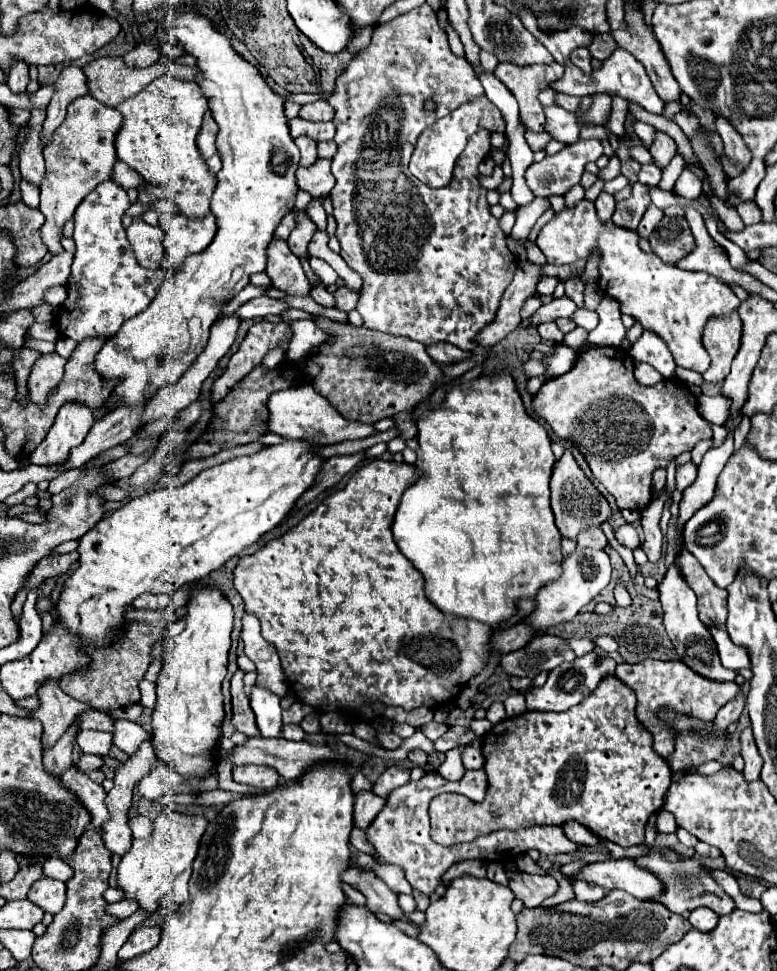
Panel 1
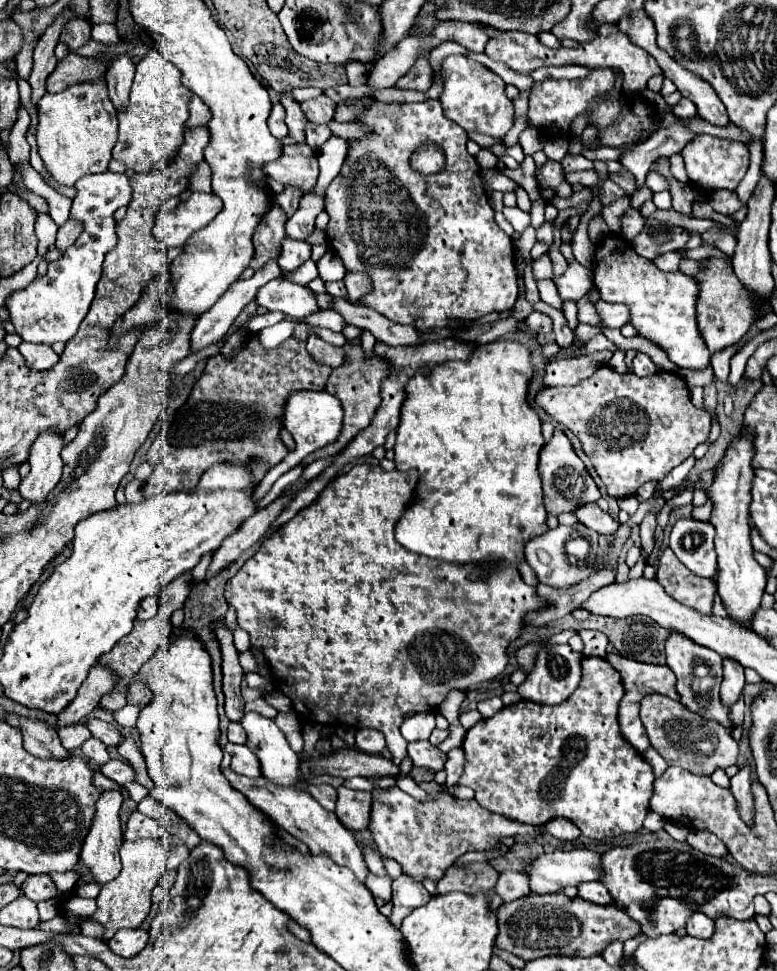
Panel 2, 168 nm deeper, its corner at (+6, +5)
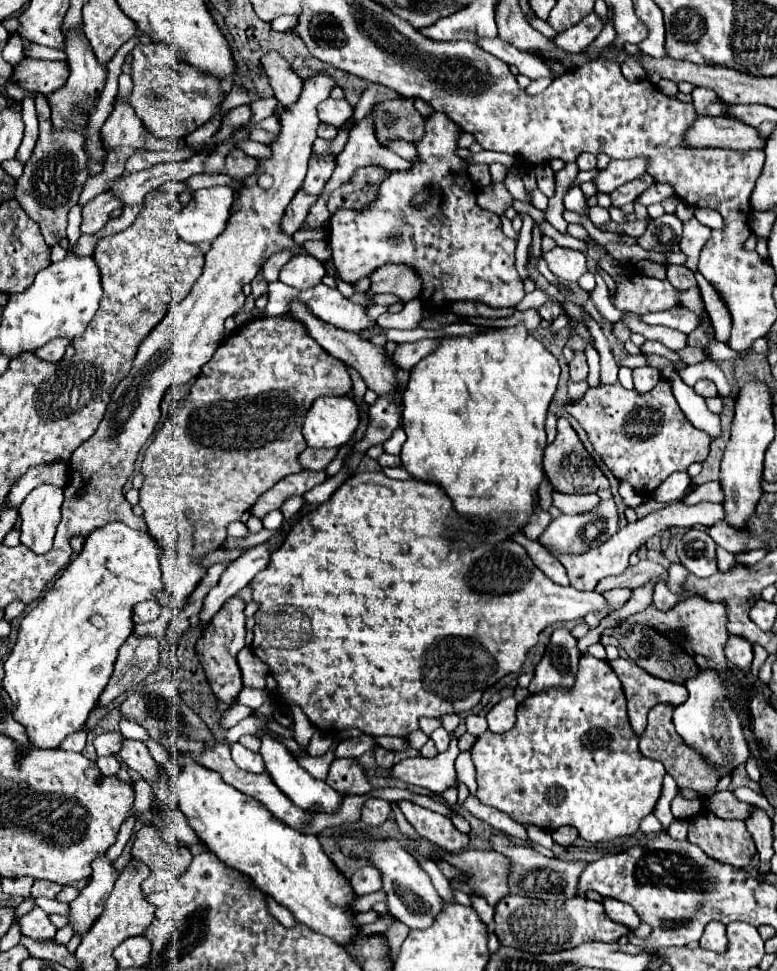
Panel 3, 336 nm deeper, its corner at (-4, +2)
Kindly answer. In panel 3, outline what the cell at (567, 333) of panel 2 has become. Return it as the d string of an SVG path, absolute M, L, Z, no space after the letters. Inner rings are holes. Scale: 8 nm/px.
M576 353L574 361L570 361L570 381L584 381L588 375L588 363L584 353Z

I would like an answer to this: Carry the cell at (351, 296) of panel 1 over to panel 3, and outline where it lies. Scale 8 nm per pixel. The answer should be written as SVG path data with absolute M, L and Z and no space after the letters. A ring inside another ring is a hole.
M382 265L372 275L372 293L394 293L404 303L416 299L422 291L422 281L418 281L418 273L408 269L408 265Z

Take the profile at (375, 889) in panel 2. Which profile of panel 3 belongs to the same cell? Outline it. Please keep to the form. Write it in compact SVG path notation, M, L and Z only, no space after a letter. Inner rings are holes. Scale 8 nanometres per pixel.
M358 867L350 877L356 895L366 895L380 889L380 873L374 867Z

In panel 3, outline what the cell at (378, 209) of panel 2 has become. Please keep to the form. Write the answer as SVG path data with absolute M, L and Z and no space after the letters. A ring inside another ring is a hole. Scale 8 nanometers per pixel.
M434 113L426 121L426 133L420 143L416 143L422 163L412 165L410 171L392 171L388 179L380 185L380 199L364 211L340 209L330 221L330 249L332 261L342 277L342 281L356 283L360 277L370 275L384 263L406 263L414 267L422 281L422 301L428 305L448 305L460 299L480 301L488 307L514 307L524 297L522 281L514 267L516 241L502 233L500 217L484 211L476 205L476 185L470 181L466 171L466 161L456 157L456 139L462 135L460 127L454 125L444 113ZM418 191L428 191L430 199L420 209L410 207L410 199Z

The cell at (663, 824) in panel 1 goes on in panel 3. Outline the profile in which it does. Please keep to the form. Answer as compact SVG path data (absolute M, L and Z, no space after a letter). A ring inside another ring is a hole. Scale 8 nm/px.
M650 813L650 815L646 815L646 817L642 819L640 829L642 829L646 835L652 835L652 833L660 833L660 831L662 831L662 825L660 825L660 821Z

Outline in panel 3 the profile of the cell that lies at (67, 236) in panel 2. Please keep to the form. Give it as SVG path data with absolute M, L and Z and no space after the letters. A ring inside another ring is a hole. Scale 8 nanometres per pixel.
M102 193L98 197L94 197L84 209L82 209L82 223L80 223L80 231L84 235L96 235L106 221L110 219L110 213L114 209L120 209L122 201L118 201L118 197L114 197L114 193Z

